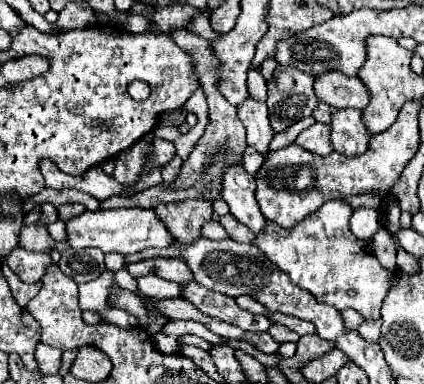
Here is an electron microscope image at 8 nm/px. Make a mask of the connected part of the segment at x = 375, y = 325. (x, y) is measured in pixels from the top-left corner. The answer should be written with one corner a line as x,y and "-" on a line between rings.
365,319
357,331
361,331
361,337
367,337
367,341
377,341
379,329
381,329
381,319
377,319
377,321

